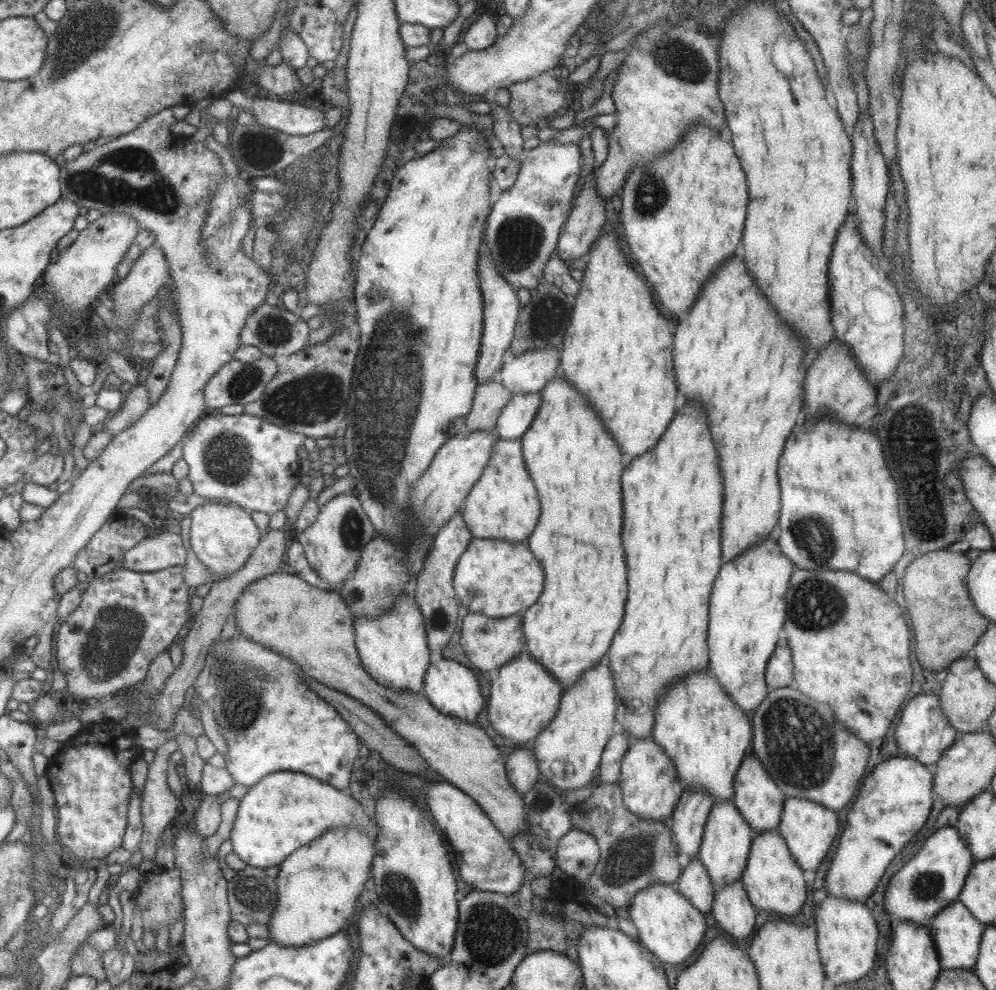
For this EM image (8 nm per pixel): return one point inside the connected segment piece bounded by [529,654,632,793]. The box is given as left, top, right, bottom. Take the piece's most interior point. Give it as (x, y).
(581, 740)

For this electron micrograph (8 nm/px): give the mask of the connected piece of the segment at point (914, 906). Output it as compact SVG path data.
M952 823L951 826L935 830L916 854L887 882L883 892L883 910L889 916L891 930L899 922L927 927L942 908L958 900L959 891L974 861L966 842Z

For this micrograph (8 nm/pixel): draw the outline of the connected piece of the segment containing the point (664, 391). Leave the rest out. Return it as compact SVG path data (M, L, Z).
M601 232L592 245L562 338L563 353L556 374L567 379L591 403L621 452L635 458L659 440L679 404L671 352L673 332L669 320L663 314L659 316L645 280L625 265L615 234Z

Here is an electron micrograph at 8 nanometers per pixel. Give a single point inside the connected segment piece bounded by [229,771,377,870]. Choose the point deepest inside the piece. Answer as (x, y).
(284, 810)

